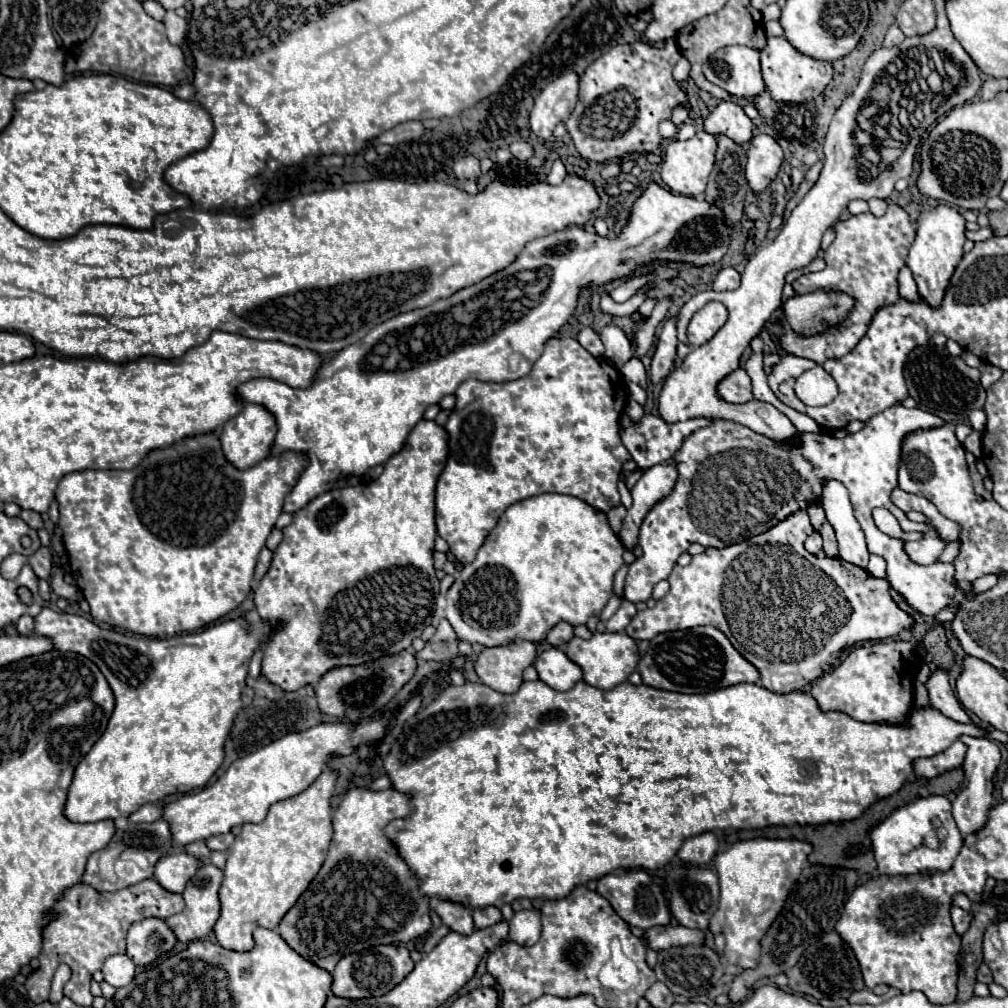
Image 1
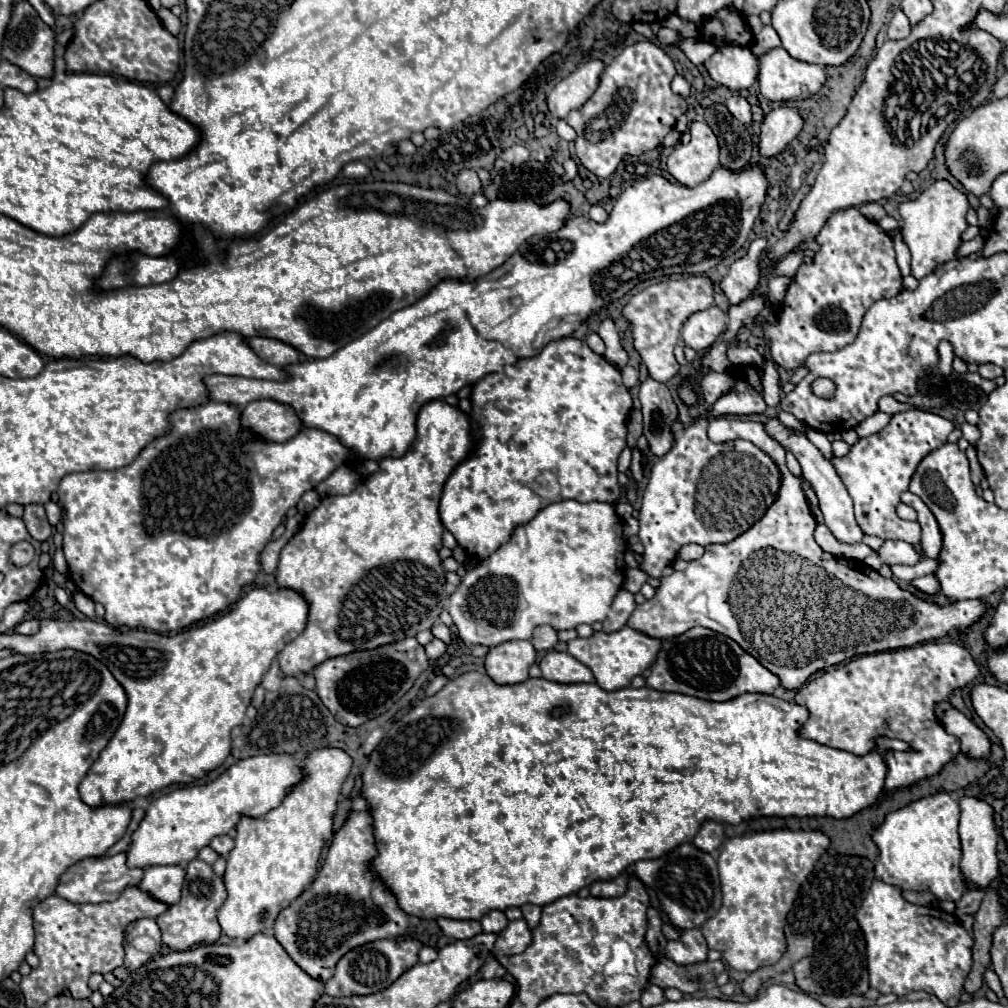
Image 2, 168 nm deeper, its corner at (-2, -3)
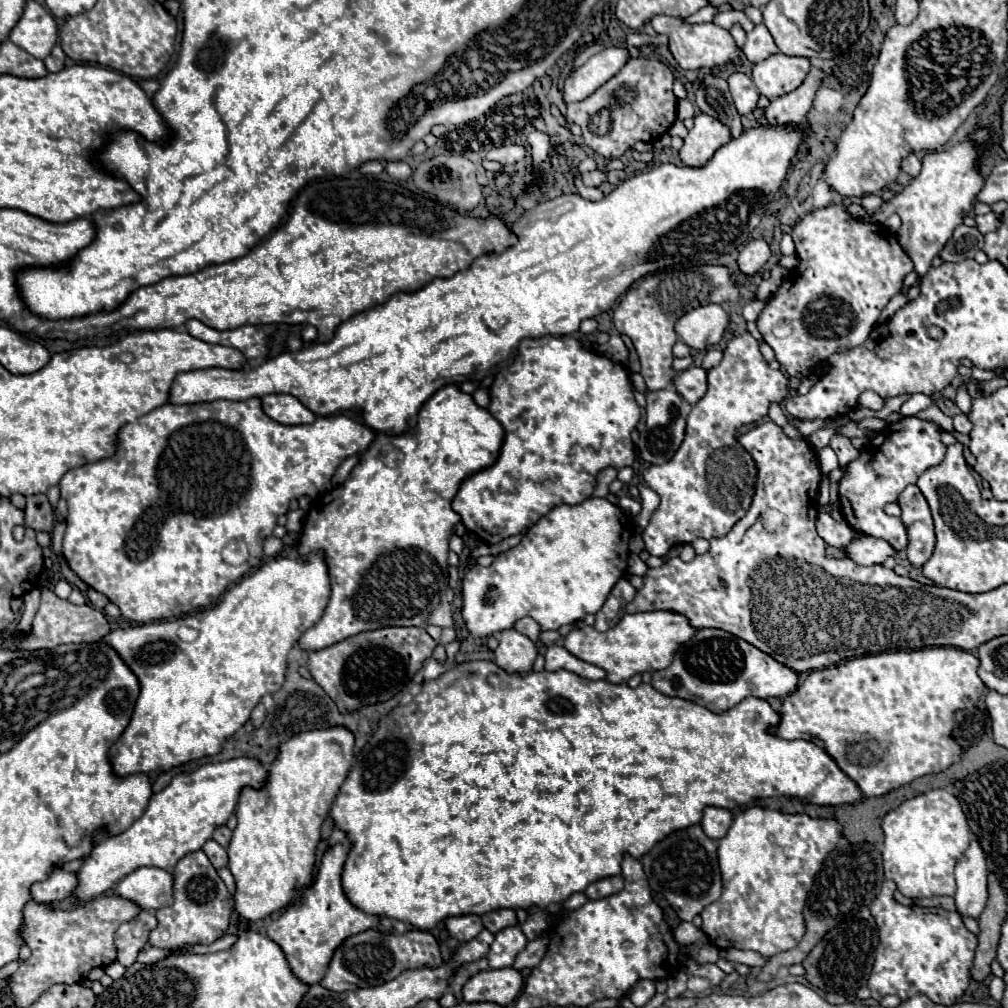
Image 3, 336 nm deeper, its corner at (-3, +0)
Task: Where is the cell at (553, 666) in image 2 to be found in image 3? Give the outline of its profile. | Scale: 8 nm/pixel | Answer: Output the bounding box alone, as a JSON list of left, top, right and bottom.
[544,645,606,679]

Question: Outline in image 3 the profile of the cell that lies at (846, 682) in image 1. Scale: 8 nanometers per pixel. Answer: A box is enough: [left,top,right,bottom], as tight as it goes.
[772,647,984,797]

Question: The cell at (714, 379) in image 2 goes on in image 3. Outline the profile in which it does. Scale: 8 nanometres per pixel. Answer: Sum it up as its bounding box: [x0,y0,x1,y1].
[674,367,708,403]

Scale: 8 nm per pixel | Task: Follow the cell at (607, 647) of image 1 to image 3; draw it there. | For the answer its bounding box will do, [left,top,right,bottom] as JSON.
[564,611,694,683]

